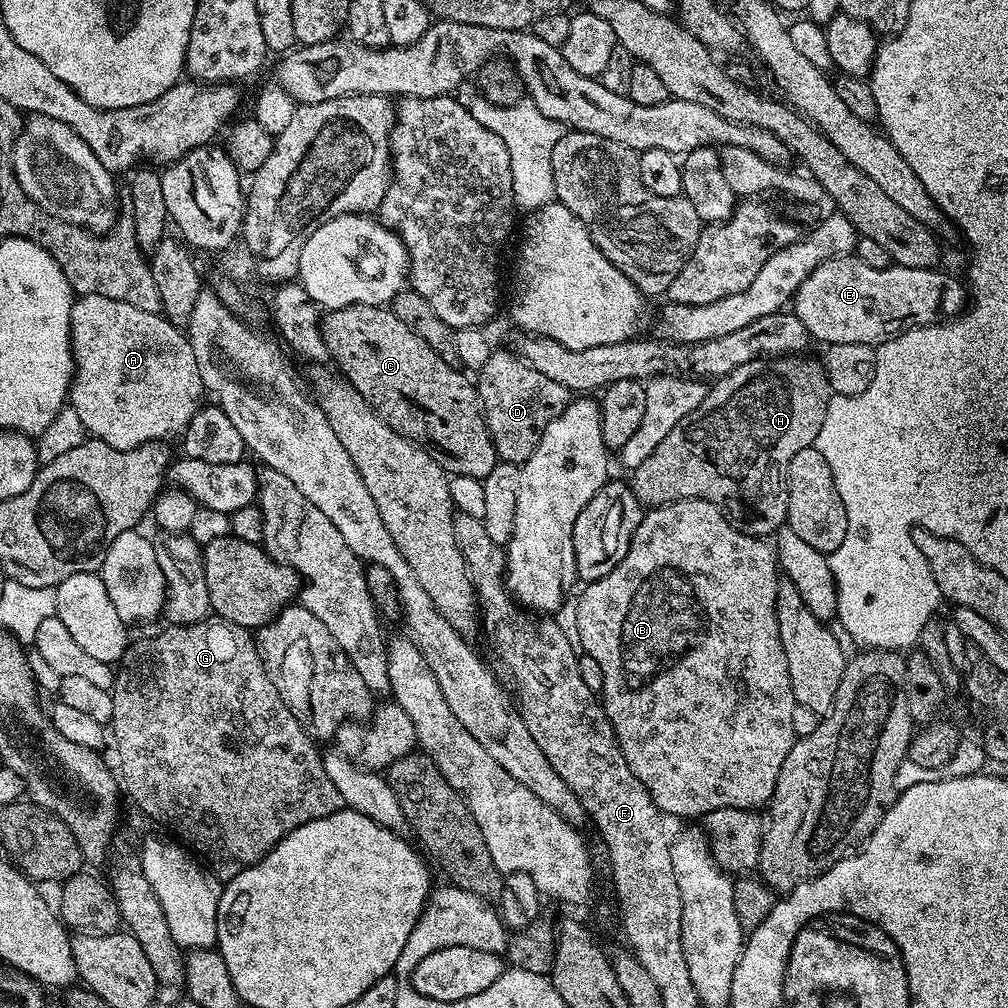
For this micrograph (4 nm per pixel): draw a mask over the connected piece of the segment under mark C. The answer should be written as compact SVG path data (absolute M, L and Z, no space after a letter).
M351 304L345 308L333 308L321 315L320 333L330 360L337 364L335 367L339 375L355 386L356 392L362 394L373 412L379 414L399 436L439 453L437 460L450 476L470 476L483 480L493 475L498 457L488 434L475 383L467 380L457 365L442 362L431 346L422 342L422 338L418 338L418 334L414 334L414 330L410 330L410 326L406 326L406 322L402 322L402 318L398 318L391 307Z

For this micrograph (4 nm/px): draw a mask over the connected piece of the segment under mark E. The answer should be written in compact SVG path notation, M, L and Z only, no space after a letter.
M855 255L836 256L833 260L822 262L818 270L798 286L794 293L794 311L797 318L806 326L813 341L821 340L827 346L838 342L862 342L879 346L894 339L901 332L911 328L924 328L928 324L938 324L953 319L965 311L966 288L952 276L936 268L875 268L866 266L866 262L857 260Z

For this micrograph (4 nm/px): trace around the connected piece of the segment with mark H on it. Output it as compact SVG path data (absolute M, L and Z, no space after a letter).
M788 358L745 359L708 388L706 398L662 442L646 462L631 469L632 493L644 506L673 504L679 500L705 500L735 517L736 529L748 536L768 538L788 523L788 467L798 450L815 445L826 418L828 400L834 394L823 363Z

